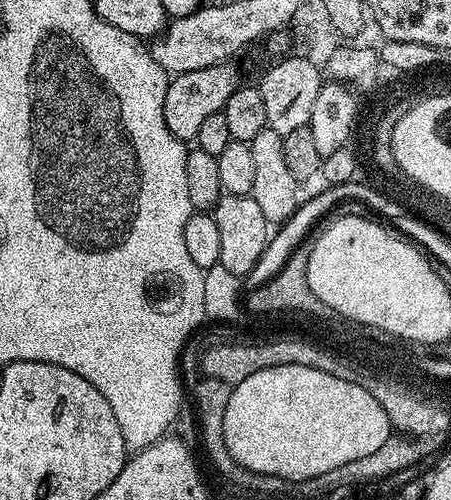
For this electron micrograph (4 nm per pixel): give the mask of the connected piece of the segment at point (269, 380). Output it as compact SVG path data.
M280 364L279 367L264 368L263 371L253 373L249 378L232 387L224 413L223 442L238 465L251 470L253 474L264 474L267 478L281 478L283 482L295 484L300 484L304 480L312 480L316 476L324 476L324 472L332 472L336 468L348 465L352 460L372 456L372 452L376 452L380 444L390 439L392 431L388 412L378 402L378 397L372 396L370 388L362 387L362 385L361 381L340 380L340 376L328 376L328 372L320 372L320 368L304 368L299 364Z

